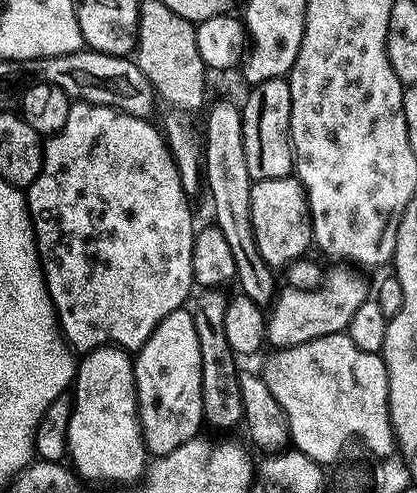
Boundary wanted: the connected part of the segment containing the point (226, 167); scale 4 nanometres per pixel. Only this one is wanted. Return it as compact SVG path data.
M219 98L208 105L207 142L205 138L205 190L211 193L211 206L215 209L214 225L219 227L221 236L225 236L229 248L233 251L235 282L243 293L255 303L268 305L277 290L276 271L268 266L257 248L251 224L251 187L253 179L245 164L243 147L243 115L240 107L227 98Z

